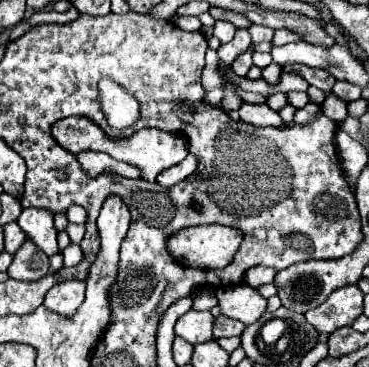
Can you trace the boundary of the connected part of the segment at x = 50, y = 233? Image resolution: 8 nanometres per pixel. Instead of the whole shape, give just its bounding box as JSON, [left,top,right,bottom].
[18,208,60,256]

